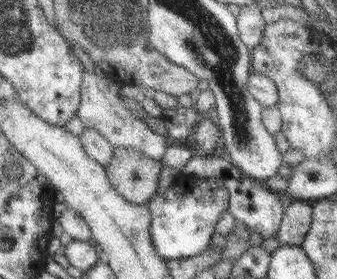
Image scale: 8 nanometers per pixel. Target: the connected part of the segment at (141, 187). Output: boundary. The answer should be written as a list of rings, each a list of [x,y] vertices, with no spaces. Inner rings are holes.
[[[120,147],[115,149],[113,161],[106,169],[111,183],[125,199],[143,205],[159,189],[163,163]]]

